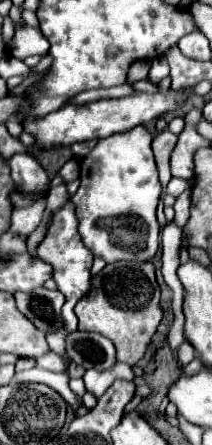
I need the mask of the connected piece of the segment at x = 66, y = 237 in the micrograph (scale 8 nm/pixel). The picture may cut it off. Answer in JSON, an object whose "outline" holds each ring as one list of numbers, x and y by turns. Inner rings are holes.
{"outline":[[66,203,64,207,60,207,54,217,52,217,52,223,46,231,46,237,42,239,42,243,38,245,38,251,36,251,36,257,48,265,52,265,52,279,56,281,58,285,58,291,66,295,66,303,64,303,64,309,62,309,62,317,64,317,64,325,52,333,46,333,46,341,50,345,50,349,54,353,58,353,62,359,64,357,64,343,66,343,66,335,68,333,74,333,76,331,76,325,78,325,78,319,74,315,74,305,78,303,78,299,82,295,88,293,90,289,90,269,92,269,92,251,82,243,80,235,78,235,78,229,76,229,76,213,74,213,74,205,72,203]]}

